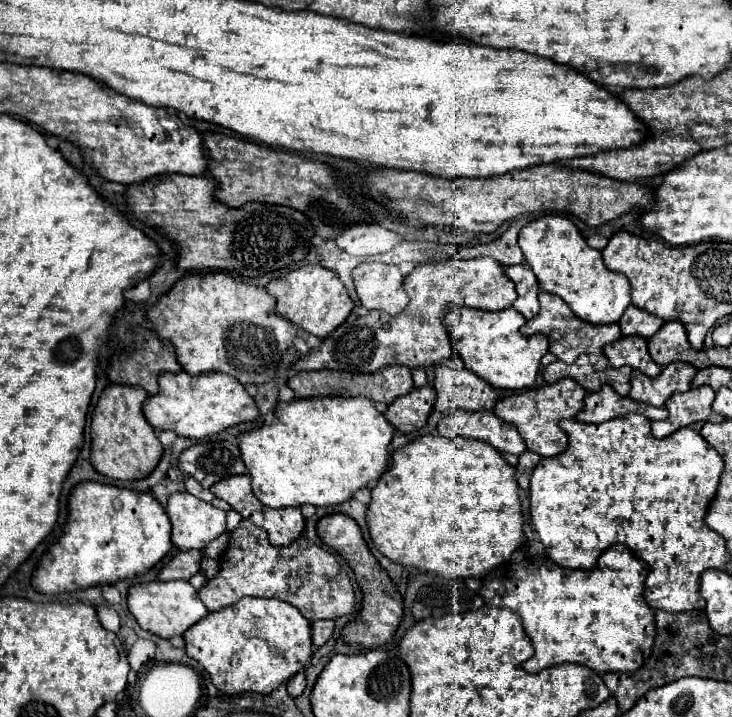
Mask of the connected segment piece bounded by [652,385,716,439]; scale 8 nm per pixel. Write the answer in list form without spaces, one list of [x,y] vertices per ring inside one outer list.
[[[696,387],[686,393],[676,393],[668,399],[666,409],[670,417],[664,421],[652,421],[652,435],[662,439],[670,433],[678,431],[680,427],[692,425],[696,421],[708,421],[712,415],[712,401],[716,393],[712,387]]]

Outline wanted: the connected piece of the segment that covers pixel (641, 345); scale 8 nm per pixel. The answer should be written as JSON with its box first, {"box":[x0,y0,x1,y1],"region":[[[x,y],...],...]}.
{"box":[604,335,660,377],"region":[[[640,335],[620,337],[616,343],[604,347],[604,355],[608,357],[612,367],[630,365],[632,369],[638,369],[648,377],[656,377],[660,373],[660,367],[652,361],[648,353],[648,341]]]}

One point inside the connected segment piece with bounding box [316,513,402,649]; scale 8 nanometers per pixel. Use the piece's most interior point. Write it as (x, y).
(381, 613)

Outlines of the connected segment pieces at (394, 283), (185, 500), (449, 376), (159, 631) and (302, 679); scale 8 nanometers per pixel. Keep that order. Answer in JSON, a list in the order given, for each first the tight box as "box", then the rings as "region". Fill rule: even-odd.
[{"box":[352,263,408,313],"region":[[[362,263],[352,271],[356,293],[362,307],[368,311],[378,309],[386,313],[400,313],[408,305],[408,295],[402,287],[404,275],[396,265],[386,263]]]},{"box":[166,491,226,551],"region":[[[186,491],[170,495],[166,513],[172,521],[172,543],[180,551],[202,551],[212,539],[226,533],[224,511]]]},{"box":[434,365,498,413],"region":[[[438,365],[434,389],[438,393],[434,409],[440,413],[446,413],[454,407],[464,407],[468,411],[492,411],[498,401],[498,391],[468,369],[450,369],[446,365]]]},{"box":[128,581,208,639],"region":[[[150,581],[136,583],[128,589],[128,609],[144,631],[158,637],[170,639],[174,635],[184,635],[194,623],[208,615],[208,609],[198,597],[198,591],[188,581]]]},{"box":[288,671,306,697],"region":[[[304,671],[296,673],[296,675],[288,681],[288,693],[290,693],[292,697],[298,697],[298,695],[304,691],[304,687],[306,687],[306,675],[304,675]]]}]

